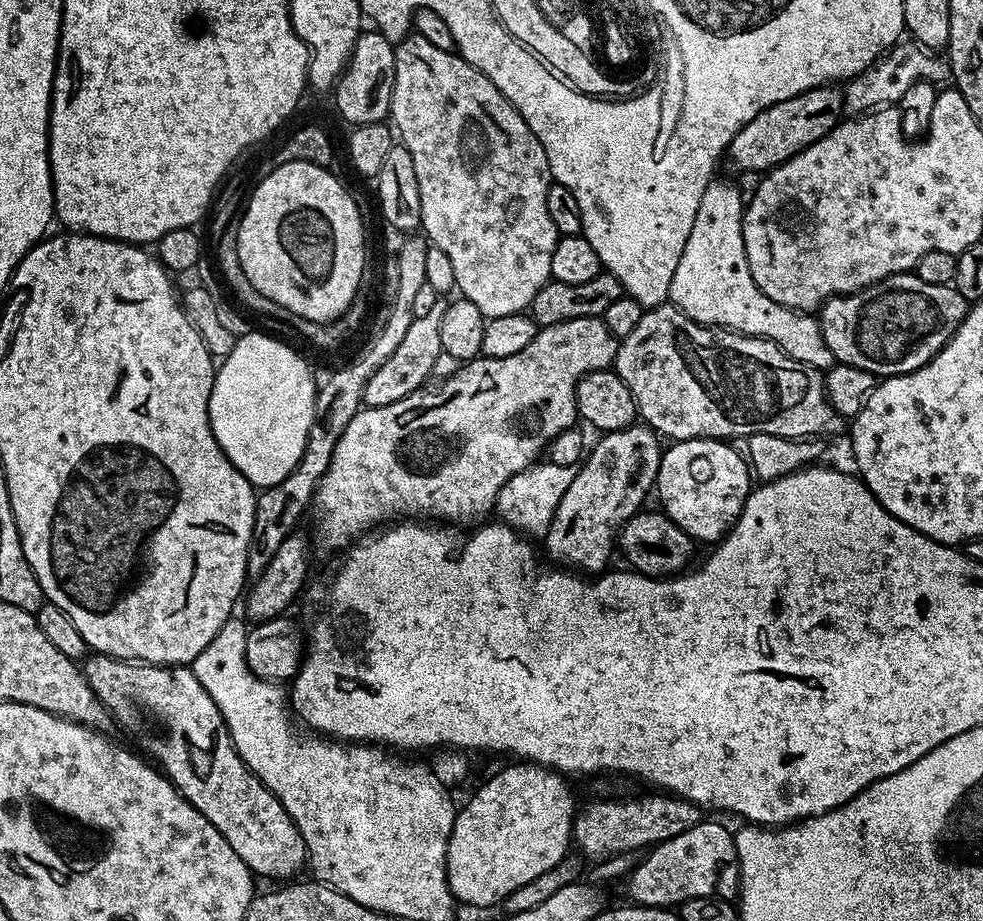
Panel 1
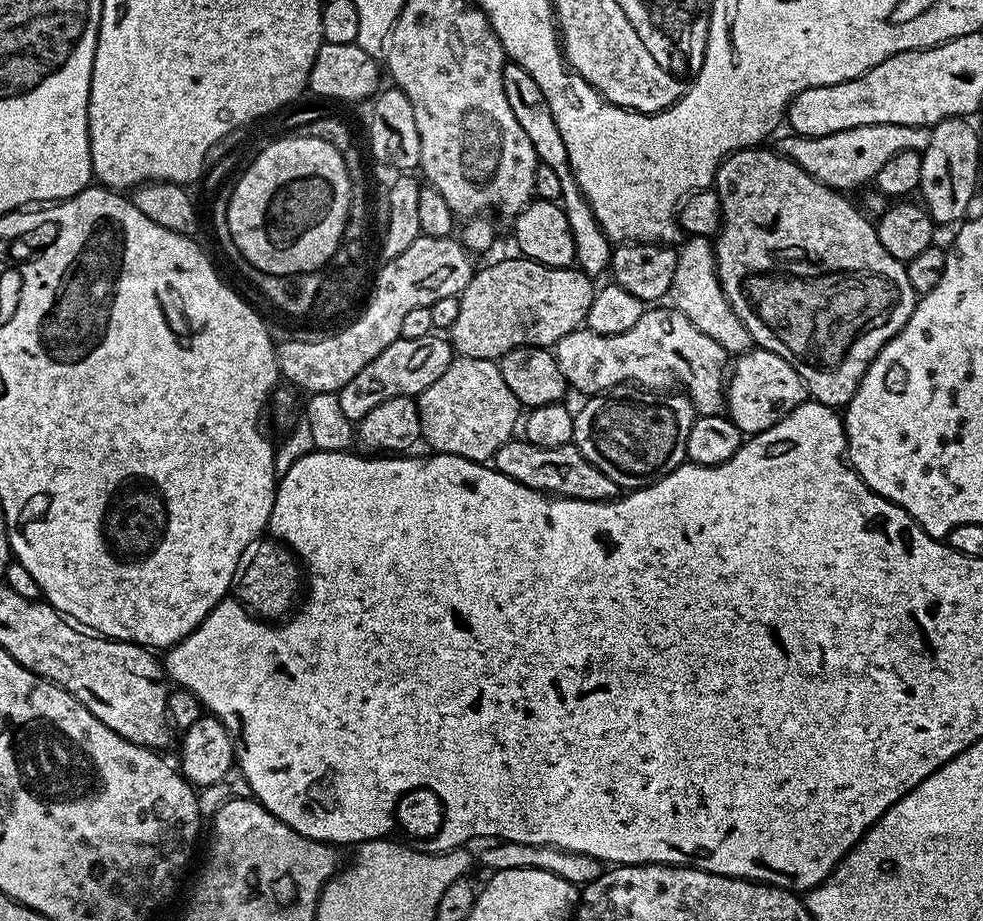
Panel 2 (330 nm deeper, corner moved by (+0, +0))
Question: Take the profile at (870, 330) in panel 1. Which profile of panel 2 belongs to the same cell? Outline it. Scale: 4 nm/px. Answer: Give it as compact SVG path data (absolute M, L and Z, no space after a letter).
M768 146L755 148L742 148L720 163L720 169L716 171L714 191L720 199L720 214L722 227L715 237L716 273L720 284L724 287L726 298L738 318L746 326L746 330L752 336L752 343L757 348L765 348L767 352L778 354L778 358L786 358L794 370L804 379L808 386L808 395L817 404L824 404L827 408L843 409L854 398L862 378L868 367L874 362L877 354L884 349L886 342L894 339L906 326L910 314L916 308L918 293L914 286L910 286L908 269L906 264L895 260L886 252L876 233L877 225L868 221L850 201L843 191L827 188L820 180L816 180L802 166L794 161L781 156L779 151L768 149Z

